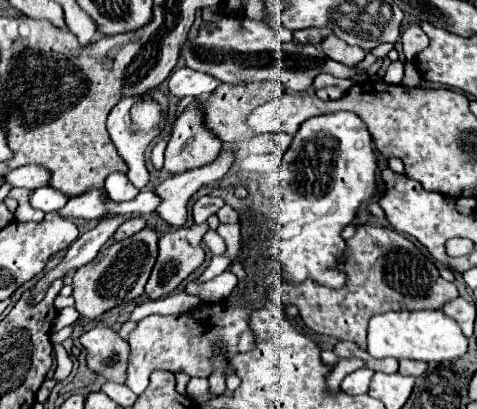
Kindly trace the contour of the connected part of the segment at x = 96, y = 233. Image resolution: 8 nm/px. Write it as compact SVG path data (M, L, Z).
M130 216L102 218L102 220L96 224L96 228L84 232L72 246L68 246L68 252L66 252L64 260L62 260L54 270L50 270L46 276L42 276L42 278L36 282L36 286L34 286L34 290L32 290L32 302L38 302L38 300L44 298L44 292L46 292L48 284L50 284L54 278L60 278L60 276L64 276L68 270L72 270L72 268L76 270L76 268L80 268L80 266L92 262L92 260L96 258L98 250L100 250L100 248L106 244L106 240L112 236L112 232L114 232L124 220L128 220L128 218L130 218Z

